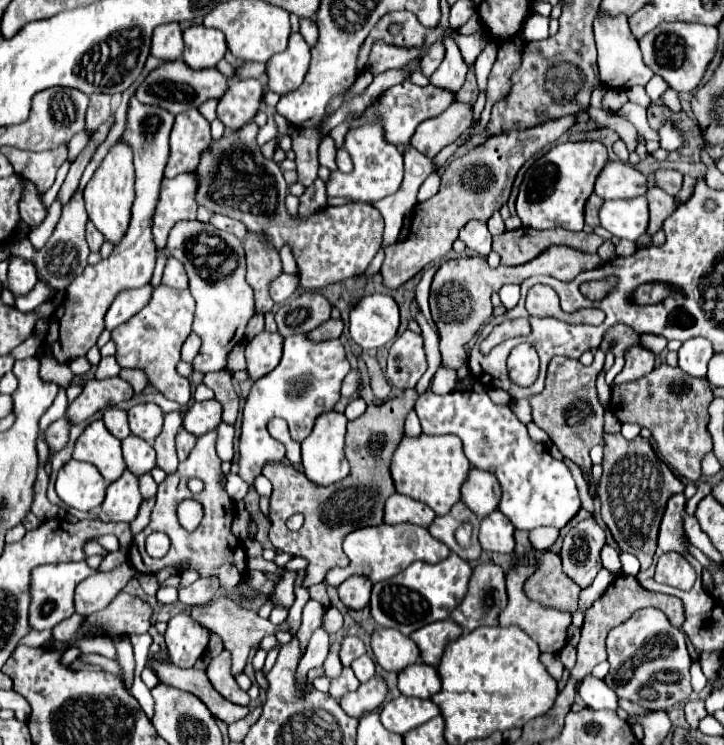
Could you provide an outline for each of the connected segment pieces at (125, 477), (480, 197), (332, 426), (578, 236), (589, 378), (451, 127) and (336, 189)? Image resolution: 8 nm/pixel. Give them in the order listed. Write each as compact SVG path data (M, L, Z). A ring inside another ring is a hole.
M127 469L115 483L109 485L99 517L103 521L127 521L127 523L131 523L137 517L141 501L143 499L139 493L137 475L133 475Z
M561 117L543 123L539 127L533 127L529 131L525 129L525 131L503 133L479 145L477 151L471 149L463 157L453 159L441 175L439 193L429 201L415 205L407 239L393 243L385 249L385 261L379 271L383 275L383 283L389 289L397 289L405 281L415 277L427 263L447 257L453 241L459 235L459 229L467 221L471 219L487 221L495 211L501 209L501 205L507 203L515 175L521 169L521 165L527 161L527 153L537 153L539 149L555 143L575 121L577 117Z
M329 411L321 413L315 421L315 427L311 435L301 443L301 453L303 453L303 469L309 481L315 485L331 485L349 475L349 463L343 455L343 445L345 445L345 425L347 419L343 413Z
M529 227L505 231L493 237L493 251L501 255L501 265L505 267L523 265L553 245L567 245L585 253L597 253L599 245L603 245L603 239L597 237L595 233L585 233L585 231L579 233L565 229L537 231Z
M598 349L594 354L594 361L585 367L577 359L555 357L549 363L547 371L547 385L545 391L537 397L531 397L529 403L533 407L533 423L543 429L551 443L573 463L581 465L583 469L591 467L589 451L595 445L605 445L603 439L603 407L597 397L595 377L604 366L605 353Z
M453 101L439 117L429 119L417 127L409 145L427 157L435 157L445 145L453 143L473 121L469 105Z
M363 125L359 129L353 129L345 137L345 149L351 151L355 169L351 173L331 173L331 179L327 183L327 195L329 197L349 197L357 203L371 203L379 201L387 195L393 195L399 191L403 181L403 155L397 147L389 145L383 139L383 129L379 125Z

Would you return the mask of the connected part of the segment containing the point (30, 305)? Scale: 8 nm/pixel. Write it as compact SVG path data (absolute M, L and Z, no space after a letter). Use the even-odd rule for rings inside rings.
M37 283L31 293L15 297L16 308L23 311L23 313L29 313L29 311L37 309L45 301L47 295L49 295L49 289L45 285L41 285L41 283Z

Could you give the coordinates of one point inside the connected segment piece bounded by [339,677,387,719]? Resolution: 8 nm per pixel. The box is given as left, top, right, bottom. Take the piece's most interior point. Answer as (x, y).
(368, 697)

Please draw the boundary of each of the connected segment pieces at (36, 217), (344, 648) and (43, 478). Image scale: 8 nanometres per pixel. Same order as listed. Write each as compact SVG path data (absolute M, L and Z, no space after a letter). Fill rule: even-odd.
M23 181L25 183L25 195L23 195L23 201L19 205L21 209L21 219L27 221L31 227L37 227L45 215L47 215L47 209L43 207L43 203L39 201L39 193L35 189L35 185L31 181Z
M345 637L341 643L341 663L343 667L349 667L357 657L365 655L365 645L359 637Z
M39 467L37 479L33 485L33 503L31 503L31 513L35 513L39 521L55 519L61 515L61 509L47 499L47 483L49 483L49 477L47 477L45 469Z

